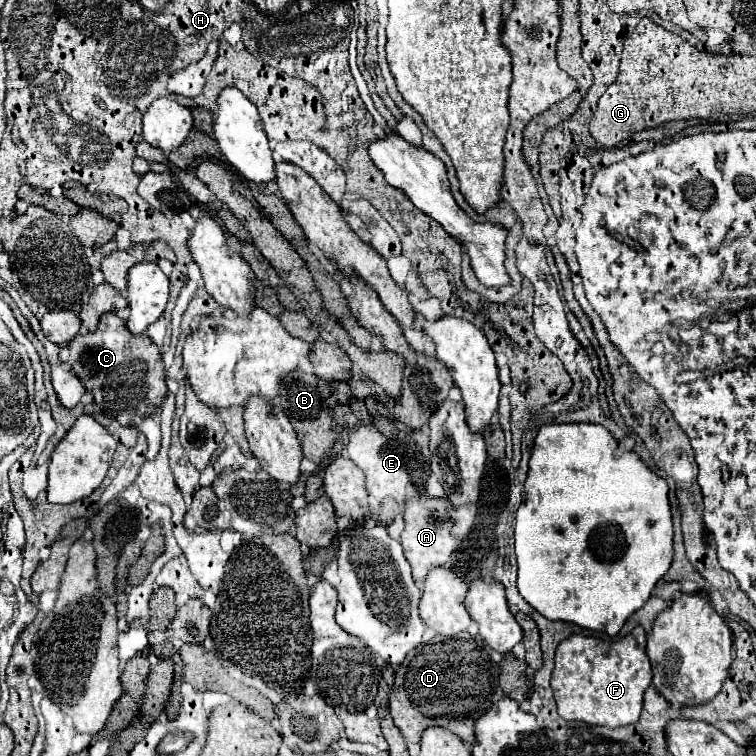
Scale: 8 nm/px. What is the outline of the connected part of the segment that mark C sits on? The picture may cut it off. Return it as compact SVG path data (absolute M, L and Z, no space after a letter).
M114 311L100 319L94 333L80 333L74 337L74 341L60 351L60 359L82 379L86 389L92 393L94 403L124 427L132 427L138 417L142 419L152 415L168 393L158 347L146 335L132 335L124 319L120 319Z

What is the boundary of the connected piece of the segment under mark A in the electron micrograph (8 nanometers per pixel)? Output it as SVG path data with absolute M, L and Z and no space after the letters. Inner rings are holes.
M416 495L412 501L406 503L406 513L404 513L404 531L400 535L400 543L404 547L404 555L412 565L412 577L414 581L424 581L428 571L432 567L444 565L450 555L456 549L456 541L450 535L452 521L448 519L446 513L446 503L444 501L426 501L420 495Z

